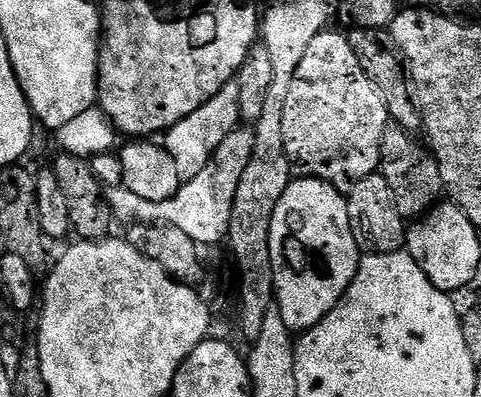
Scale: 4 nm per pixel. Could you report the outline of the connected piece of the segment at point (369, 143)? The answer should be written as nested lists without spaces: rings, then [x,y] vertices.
[[[332,28],[321,30],[318,36],[314,36],[314,40],[310,40],[310,44],[306,47],[306,56],[302,56],[302,64],[298,64],[298,72],[294,72],[294,80],[290,84],[290,88],[284,97],[282,104],[282,144],[284,151],[288,157],[289,163],[293,167],[300,169],[301,175],[317,178],[323,182],[328,182],[335,190],[347,192],[352,189],[354,184],[358,184],[358,180],[362,180],[366,176],[377,173],[380,169],[380,145],[382,144],[382,132],[390,125],[390,119],[383,100],[378,96],[378,92],[370,84],[370,80],[366,76],[366,72],[362,72],[362,64],[358,64],[358,56],[354,56],[354,48],[350,48],[347,33],[335,34]]]

